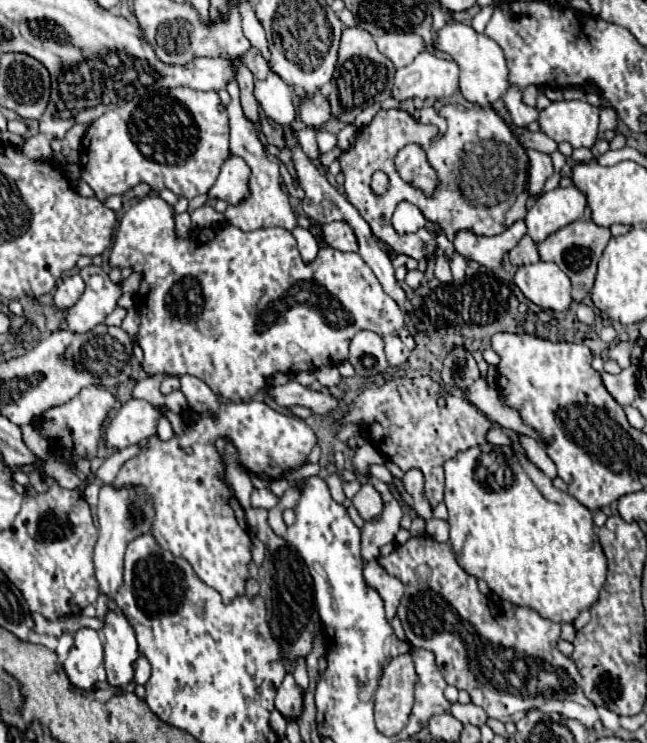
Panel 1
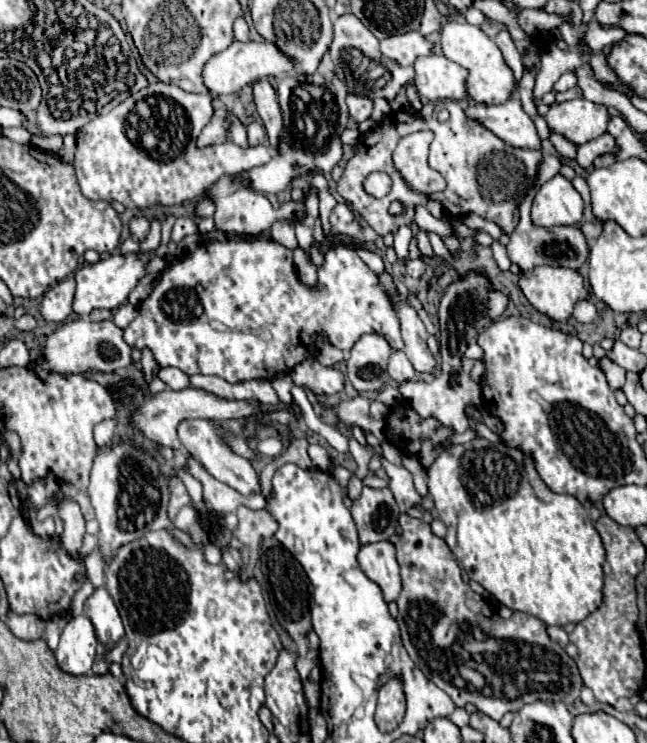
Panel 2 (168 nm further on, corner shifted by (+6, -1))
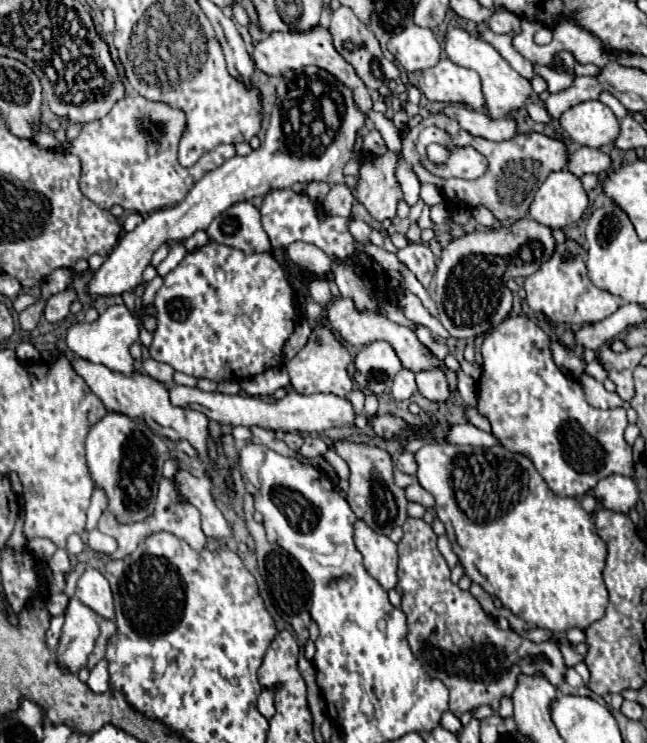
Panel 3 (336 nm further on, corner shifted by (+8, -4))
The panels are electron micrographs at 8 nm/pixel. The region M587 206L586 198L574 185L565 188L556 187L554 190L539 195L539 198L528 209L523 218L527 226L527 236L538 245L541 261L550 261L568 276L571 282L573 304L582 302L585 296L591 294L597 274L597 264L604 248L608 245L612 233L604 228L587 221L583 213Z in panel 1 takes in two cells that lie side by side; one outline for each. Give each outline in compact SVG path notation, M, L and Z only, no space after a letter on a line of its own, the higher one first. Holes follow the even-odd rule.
M574 185L568 188L556 187L539 195L536 204L527 210L523 218L527 226L527 236L539 246L541 241L560 231L560 228L583 219L586 206L584 194Z
M583 218L560 228L560 231L540 242L538 251L541 261L550 261L558 265L558 268L570 279L574 305L581 303L585 296L591 294L595 284L597 264L610 238L612 238L612 233L609 228L598 226Z

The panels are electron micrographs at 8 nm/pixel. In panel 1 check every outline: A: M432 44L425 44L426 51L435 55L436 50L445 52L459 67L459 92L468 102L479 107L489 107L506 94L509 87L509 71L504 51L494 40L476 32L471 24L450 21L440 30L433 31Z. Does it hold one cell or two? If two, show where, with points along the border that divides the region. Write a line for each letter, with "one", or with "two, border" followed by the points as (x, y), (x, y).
A: one

